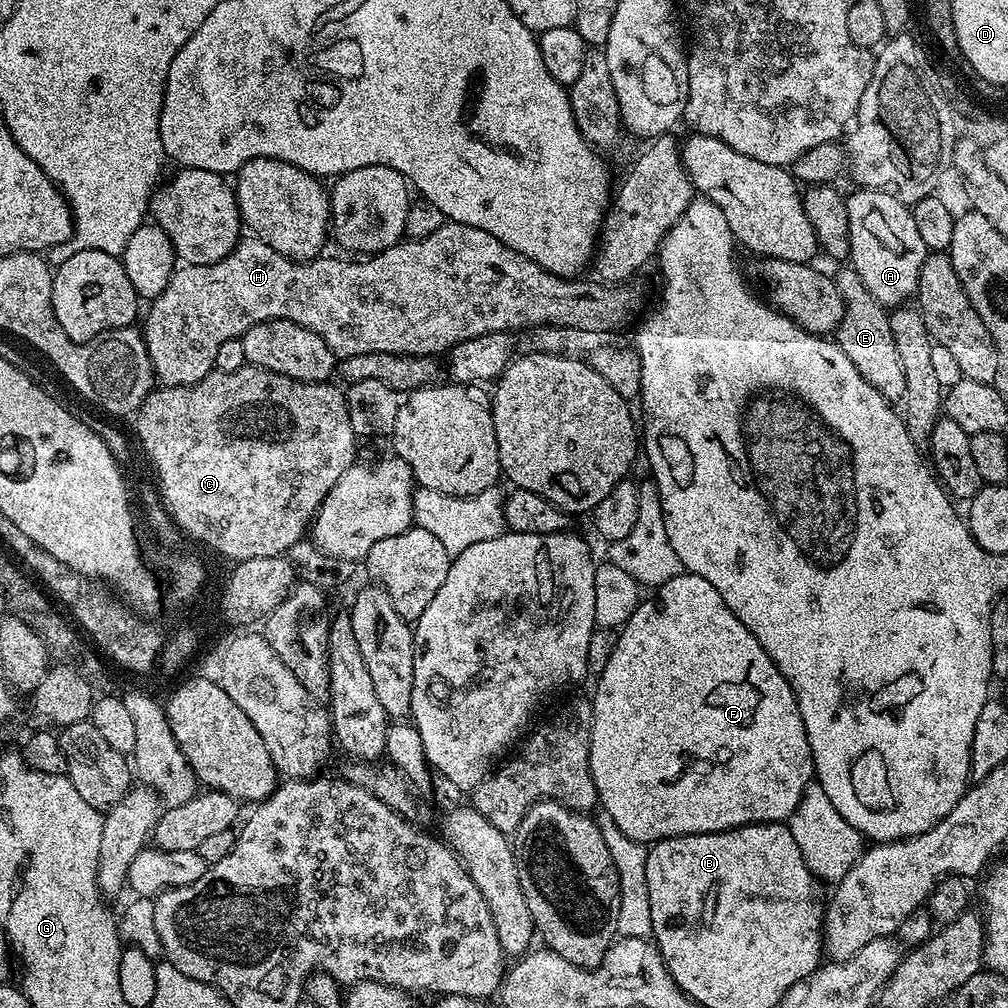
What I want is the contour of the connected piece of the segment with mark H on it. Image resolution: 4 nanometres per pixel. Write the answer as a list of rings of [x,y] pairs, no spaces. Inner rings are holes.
[[[445,222],[442,226],[438,226],[438,230],[434,230],[434,234],[401,239],[400,243],[369,255],[367,258],[348,258],[352,260],[324,259],[291,260],[289,256],[278,254],[278,250],[274,250],[274,246],[270,246],[266,242],[255,238],[244,238],[234,246],[234,250],[230,250],[230,254],[226,254],[226,258],[222,258],[218,262],[213,264],[184,264],[177,267],[176,271],[172,273],[170,282],[166,282],[166,290],[162,290],[162,294],[158,294],[158,298],[147,305],[148,313],[144,316],[144,324],[142,323],[146,350],[150,354],[155,379],[161,385],[169,388],[182,386],[183,384],[196,384],[214,371],[216,366],[214,354],[218,354],[218,346],[222,346],[222,342],[239,340],[244,337],[246,330],[250,330],[250,326],[258,326],[258,322],[266,322],[267,320],[289,320],[298,326],[306,326],[306,330],[314,330],[314,334],[318,334],[318,338],[322,338],[322,342],[326,342],[326,346],[330,346],[330,350],[338,358],[353,356],[354,354],[370,354],[371,352],[385,352],[386,354],[398,354],[399,356],[435,357],[436,352],[447,353],[456,344],[466,342],[470,338],[478,338],[495,332],[516,334],[519,333],[519,328],[532,330],[537,326],[551,326],[565,330],[577,328],[580,332],[616,332],[619,328],[626,327],[628,323],[631,325],[645,311],[644,292],[636,285],[636,282],[609,284],[607,282],[597,282],[595,279],[592,279],[592,281],[584,280],[585,278],[556,276],[553,272],[548,272],[542,266],[538,266],[538,262],[534,262],[530,258],[510,250],[510,246],[498,242],[498,238],[494,238],[494,234],[490,234],[486,230],[478,230],[478,226]]]

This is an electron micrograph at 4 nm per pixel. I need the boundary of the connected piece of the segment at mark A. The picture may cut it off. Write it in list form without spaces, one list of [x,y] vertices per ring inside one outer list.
[[[857,187],[852,191],[856,192],[846,196],[850,218],[850,267],[879,304],[907,305],[918,290],[918,274],[929,253],[926,242],[918,235],[918,226],[914,226],[912,209],[879,188]]]

